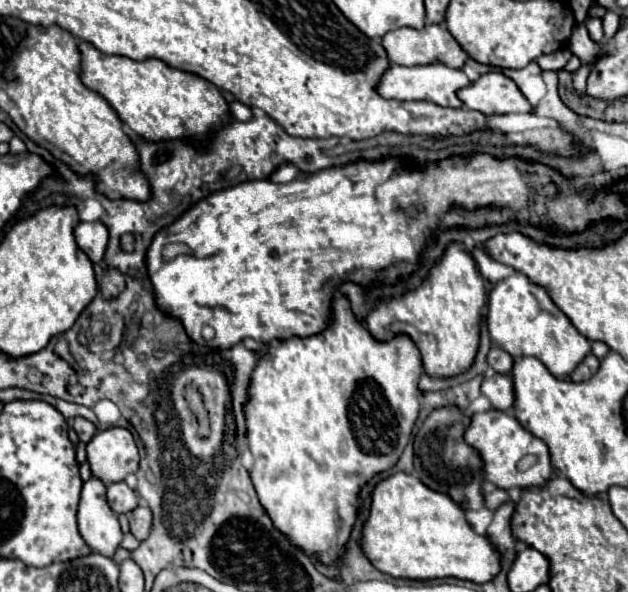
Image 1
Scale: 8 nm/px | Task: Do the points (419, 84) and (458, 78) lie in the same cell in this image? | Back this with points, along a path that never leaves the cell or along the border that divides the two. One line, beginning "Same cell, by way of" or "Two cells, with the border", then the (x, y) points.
Same cell, by way of (438, 78)

